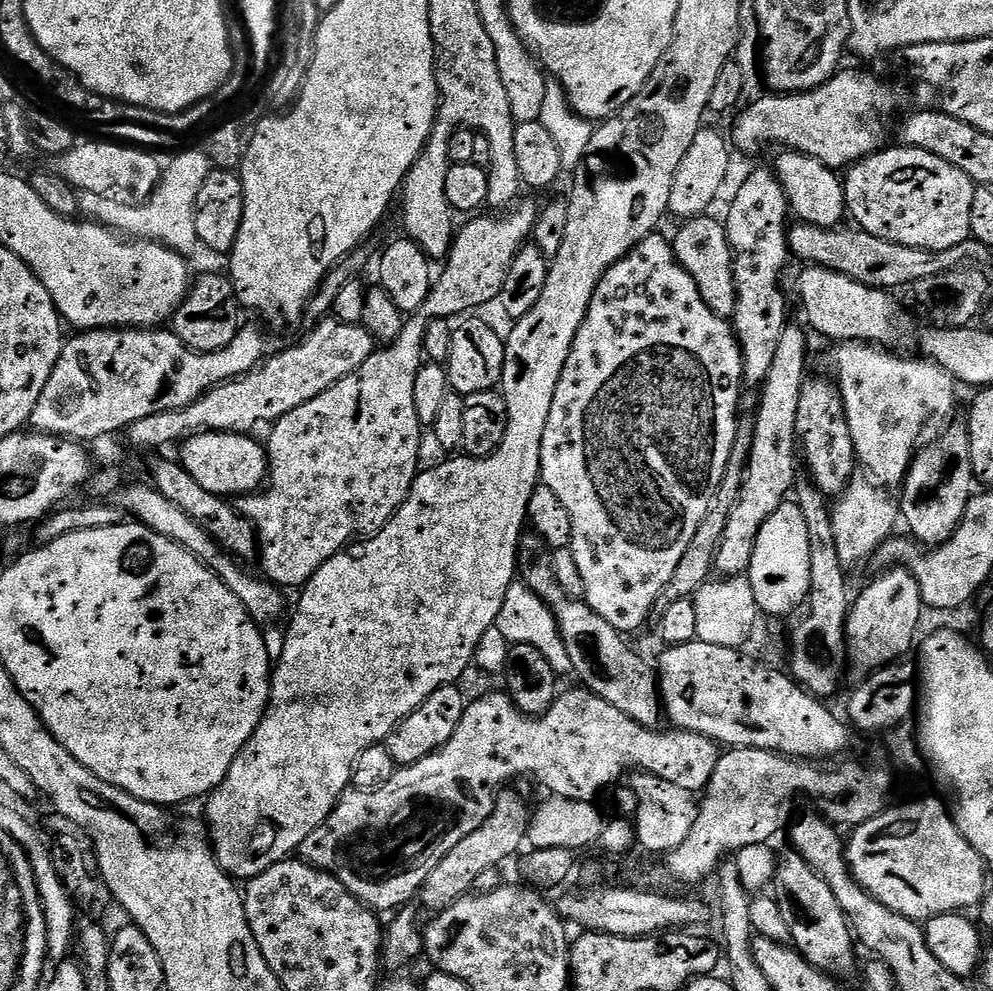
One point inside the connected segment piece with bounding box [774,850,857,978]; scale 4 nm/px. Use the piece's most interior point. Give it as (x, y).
(820, 932)

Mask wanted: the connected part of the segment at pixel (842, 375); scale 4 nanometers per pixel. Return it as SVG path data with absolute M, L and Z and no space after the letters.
M844 342L833 348L834 380L844 399L859 467L885 489L903 485L924 427L935 416L948 416L955 410L958 381L930 359L897 354L883 346Z

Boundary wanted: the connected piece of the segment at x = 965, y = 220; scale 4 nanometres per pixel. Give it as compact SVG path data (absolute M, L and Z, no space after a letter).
M885 147L865 160L859 160L843 173L844 207L847 215L853 216L858 227L874 234L874 238L898 242L902 246L914 246L922 250L950 250L966 242L972 234L970 209L974 203L977 184L966 174L962 174L962 170L950 166L950 162L942 162L942 158L934 154L926 154L926 150L892 147Z

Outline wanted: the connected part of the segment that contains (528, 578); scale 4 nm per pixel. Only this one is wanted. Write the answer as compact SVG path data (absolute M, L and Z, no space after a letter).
M533 532L525 533L521 537L517 548L517 571L521 583L543 599L555 616L566 644L572 672L581 679L581 685L618 710L622 710L640 725L656 728L659 720L662 720L657 671L626 644L627 639L623 633L614 630L581 599L574 599L564 593L557 578L552 549Z

